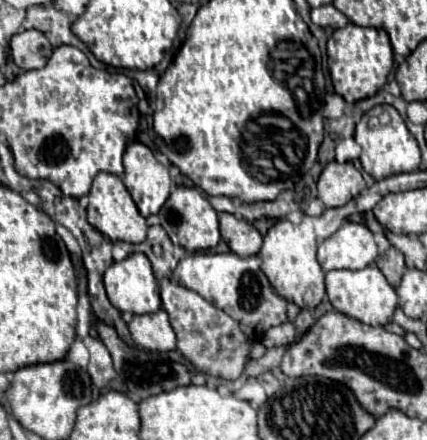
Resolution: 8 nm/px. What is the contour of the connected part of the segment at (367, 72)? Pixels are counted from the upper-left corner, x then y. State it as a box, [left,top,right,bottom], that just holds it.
[327,22,393,102]

